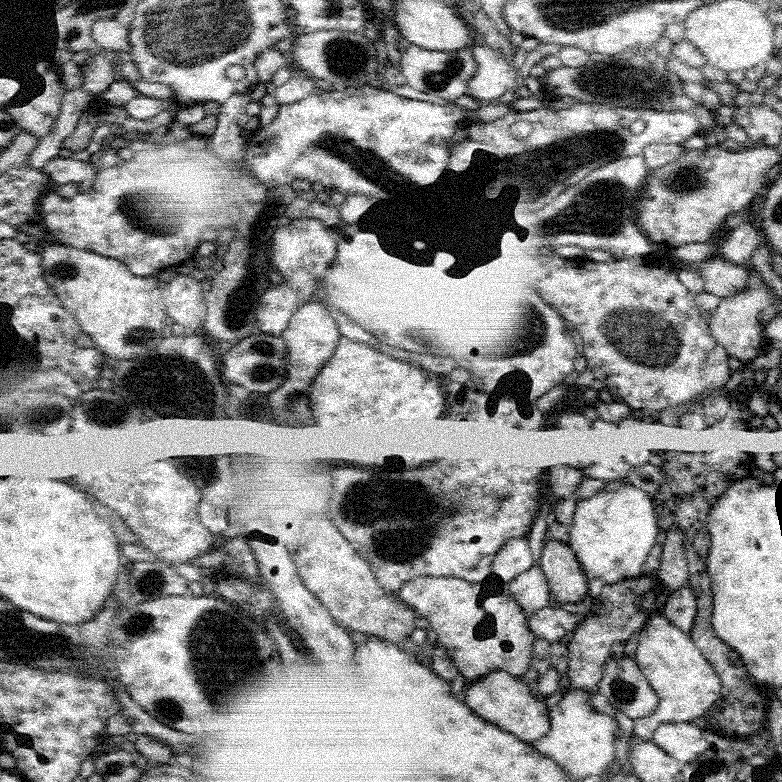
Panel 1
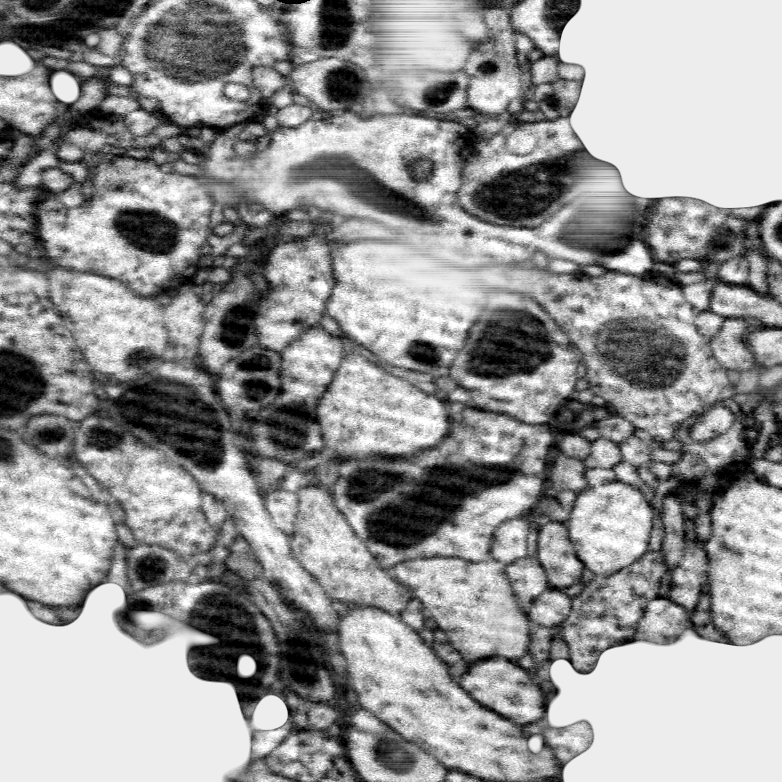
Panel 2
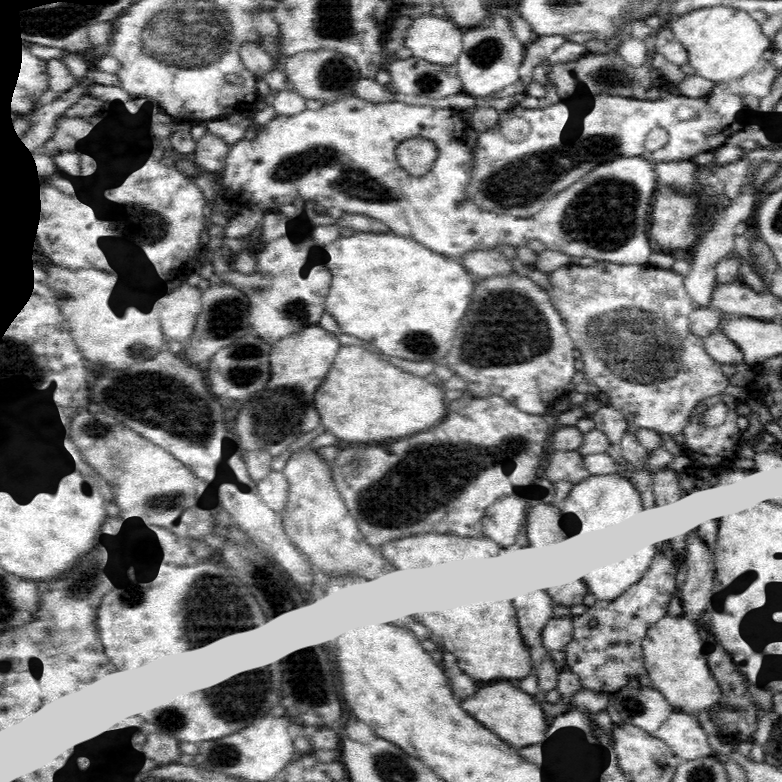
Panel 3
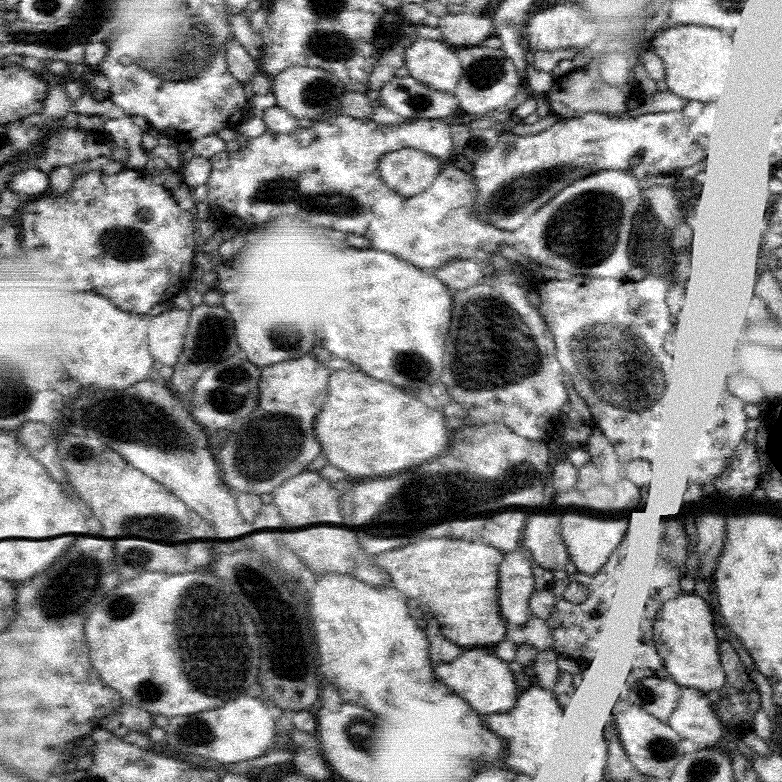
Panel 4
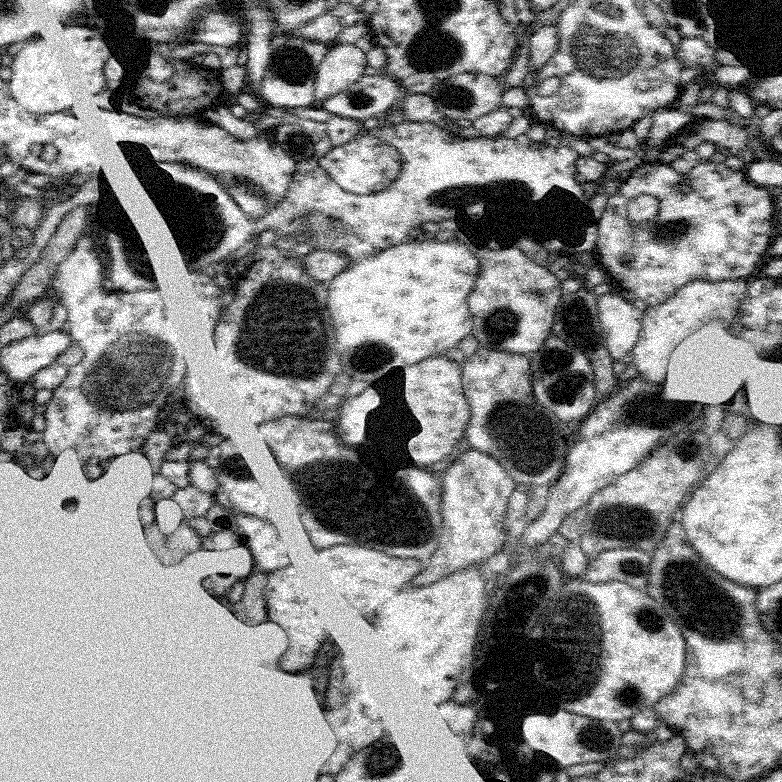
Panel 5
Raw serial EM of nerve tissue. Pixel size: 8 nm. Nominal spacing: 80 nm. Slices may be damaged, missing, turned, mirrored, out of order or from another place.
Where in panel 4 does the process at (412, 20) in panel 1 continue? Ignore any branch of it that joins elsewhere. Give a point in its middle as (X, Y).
(436, 65)

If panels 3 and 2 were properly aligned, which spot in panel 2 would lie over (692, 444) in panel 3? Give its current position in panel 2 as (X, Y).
(696, 456)

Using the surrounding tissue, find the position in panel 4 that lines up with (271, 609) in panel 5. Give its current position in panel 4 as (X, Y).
(493, 586)

